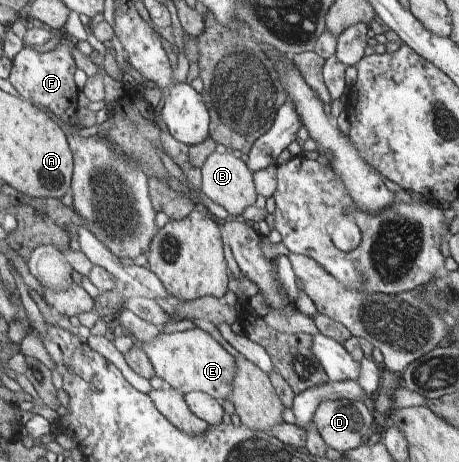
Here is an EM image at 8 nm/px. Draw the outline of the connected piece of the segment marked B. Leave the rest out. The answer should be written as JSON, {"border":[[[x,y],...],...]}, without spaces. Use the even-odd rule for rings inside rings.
{"border":[[[215,151],[206,158],[201,167],[200,188],[235,218],[241,218],[242,212],[256,203],[250,166],[230,152],[218,154]]]}

